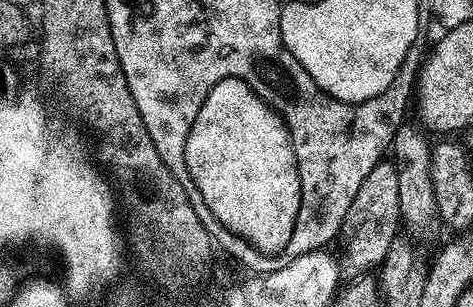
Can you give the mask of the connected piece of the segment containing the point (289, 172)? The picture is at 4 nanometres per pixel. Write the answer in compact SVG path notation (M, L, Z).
M228 78L227 80L220 81L208 93L207 100L203 102L203 107L199 110L199 114L195 118L191 132L188 133L187 145L184 149L184 159L187 162L188 174L195 181L195 186L199 190L199 194L203 196L204 203L207 204L211 212L214 213L215 218L224 227L227 227L229 231L235 232L240 238L246 239L253 247L257 247L260 251L263 251L264 254L275 256L285 250L291 240L291 234L294 231L295 220L298 218L302 200L297 157L294 155L293 146L289 140L289 131L286 129L281 116L276 111L270 109L264 102L264 99L252 87L249 87L238 78Z

